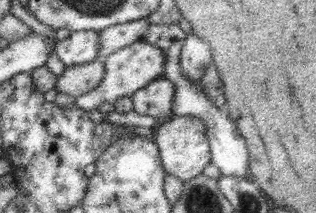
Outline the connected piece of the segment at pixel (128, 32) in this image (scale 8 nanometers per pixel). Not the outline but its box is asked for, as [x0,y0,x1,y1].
[100,19,151,58]

